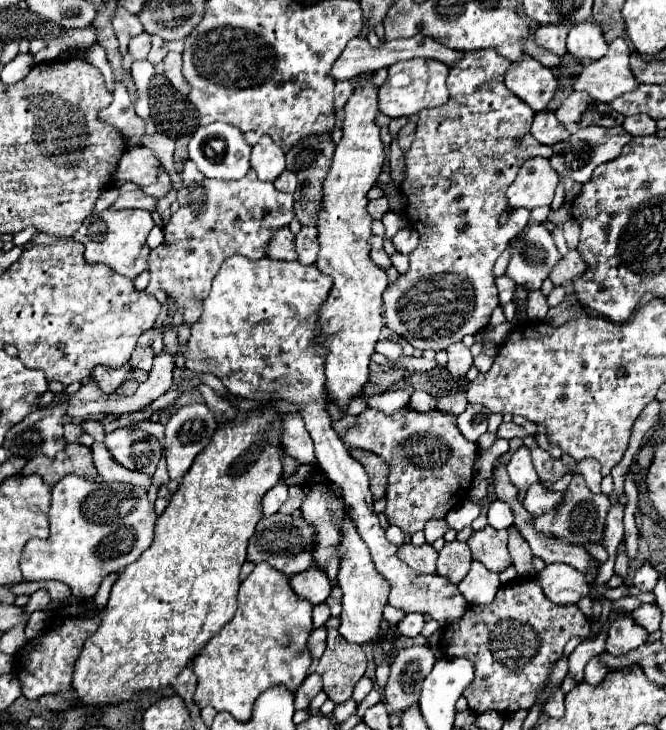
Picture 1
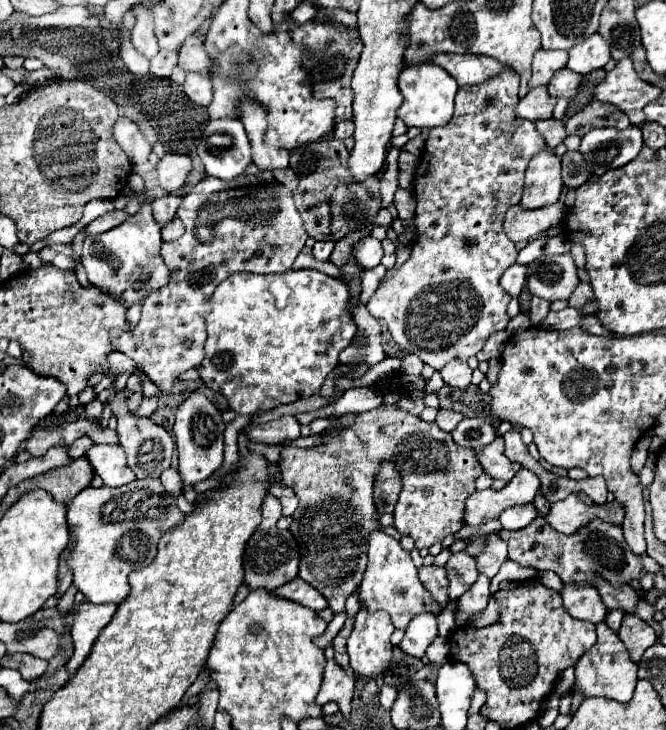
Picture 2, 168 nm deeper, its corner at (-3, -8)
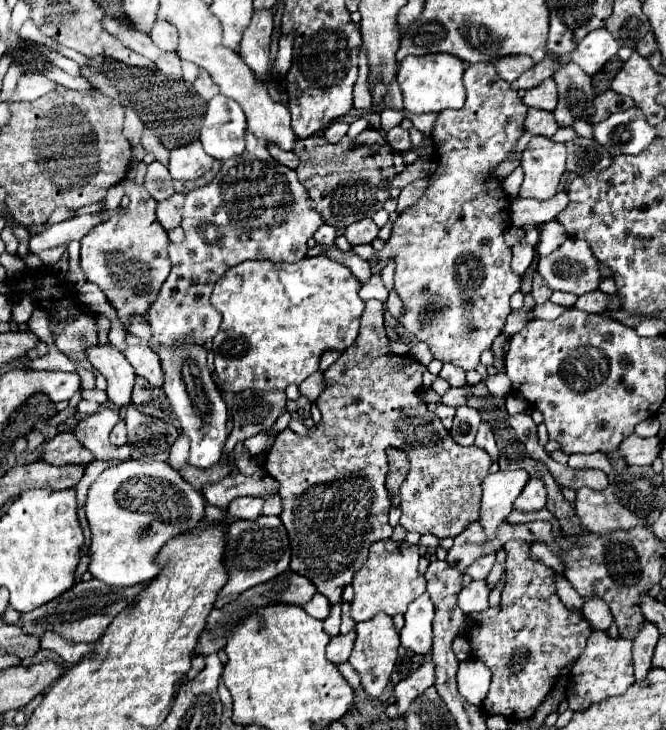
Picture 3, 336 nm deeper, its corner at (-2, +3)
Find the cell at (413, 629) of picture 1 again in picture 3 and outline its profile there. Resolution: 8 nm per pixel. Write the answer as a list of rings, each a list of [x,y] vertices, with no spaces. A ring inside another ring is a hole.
[[[427,592],[409,604],[409,610],[405,612],[405,626],[401,630],[401,644],[405,648],[413,650],[415,654],[431,652],[433,614],[435,608]]]

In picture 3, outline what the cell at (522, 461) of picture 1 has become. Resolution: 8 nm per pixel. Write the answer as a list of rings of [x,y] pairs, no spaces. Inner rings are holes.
[[[525,470],[495,472],[483,480],[483,498],[479,508],[479,524],[485,530],[487,540],[493,540],[501,522],[513,512],[513,502],[527,484],[529,474]]]

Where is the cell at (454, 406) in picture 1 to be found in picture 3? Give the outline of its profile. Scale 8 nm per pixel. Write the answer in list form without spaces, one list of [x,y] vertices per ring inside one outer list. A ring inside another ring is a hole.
[[[439,404],[437,410],[435,410],[435,414],[441,418],[443,426],[449,430],[449,428],[451,428],[451,422],[453,422],[453,416],[455,416],[455,408],[445,406],[445,404]]]

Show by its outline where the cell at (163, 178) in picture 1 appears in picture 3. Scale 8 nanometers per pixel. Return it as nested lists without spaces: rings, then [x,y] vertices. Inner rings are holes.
[[[173,194],[169,200],[159,202],[157,220],[165,230],[173,230],[181,226],[181,208],[185,204],[185,194]]]

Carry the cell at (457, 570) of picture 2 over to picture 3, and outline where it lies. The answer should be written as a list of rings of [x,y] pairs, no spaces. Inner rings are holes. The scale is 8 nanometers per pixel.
[[[495,552],[477,558],[477,560],[465,570],[465,574],[469,574],[473,580],[485,580],[485,578],[489,576],[489,572],[493,570],[493,564],[495,564]]]

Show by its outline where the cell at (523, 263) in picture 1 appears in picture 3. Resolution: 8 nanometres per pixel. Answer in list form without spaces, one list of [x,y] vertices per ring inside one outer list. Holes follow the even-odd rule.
[[[567,238],[551,256],[543,256],[537,270],[551,290],[571,292],[577,296],[595,292],[603,280],[599,260],[593,256],[589,242],[579,238]]]

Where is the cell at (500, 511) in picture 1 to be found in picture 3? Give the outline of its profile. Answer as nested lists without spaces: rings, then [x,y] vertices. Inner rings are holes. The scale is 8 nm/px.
[[[529,478],[525,484],[523,492],[515,500],[515,508],[521,512],[531,512],[531,510],[541,510],[547,504],[547,490],[545,482],[541,478]]]

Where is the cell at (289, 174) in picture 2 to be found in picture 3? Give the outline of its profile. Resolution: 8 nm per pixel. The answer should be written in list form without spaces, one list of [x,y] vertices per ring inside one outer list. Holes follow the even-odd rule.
[[[267,144],[269,148],[269,154],[283,166],[289,166],[289,168],[297,168],[299,160],[297,160],[297,154],[293,150],[281,150],[277,148],[277,144]]]

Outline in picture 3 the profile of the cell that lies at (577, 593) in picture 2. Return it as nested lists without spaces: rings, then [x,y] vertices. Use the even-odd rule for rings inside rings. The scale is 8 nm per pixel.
[[[595,598],[585,600],[583,616],[589,620],[589,624],[593,624],[593,630],[605,632],[613,624],[613,616],[609,612],[609,606],[603,600],[595,600]]]

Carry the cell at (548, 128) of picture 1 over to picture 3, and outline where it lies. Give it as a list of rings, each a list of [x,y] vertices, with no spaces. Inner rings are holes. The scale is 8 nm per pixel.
[[[529,108],[527,118],[525,118],[525,130],[531,134],[543,134],[543,136],[553,136],[555,130],[559,128],[555,122],[555,116],[547,110],[537,110],[537,108]]]

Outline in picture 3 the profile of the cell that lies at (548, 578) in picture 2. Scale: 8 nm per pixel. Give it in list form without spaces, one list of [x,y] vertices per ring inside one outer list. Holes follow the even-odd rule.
[[[557,576],[557,594],[559,594],[561,602],[563,602],[567,608],[577,608],[577,612],[581,612],[581,608],[583,608],[583,598],[571,588],[571,584],[567,582],[567,578]]]

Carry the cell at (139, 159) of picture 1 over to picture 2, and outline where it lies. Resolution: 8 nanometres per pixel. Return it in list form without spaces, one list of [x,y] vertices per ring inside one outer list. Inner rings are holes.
[[[166,153],[156,165],[156,177],[164,191],[174,191],[186,183],[188,173],[192,171],[192,161],[188,155]]]

